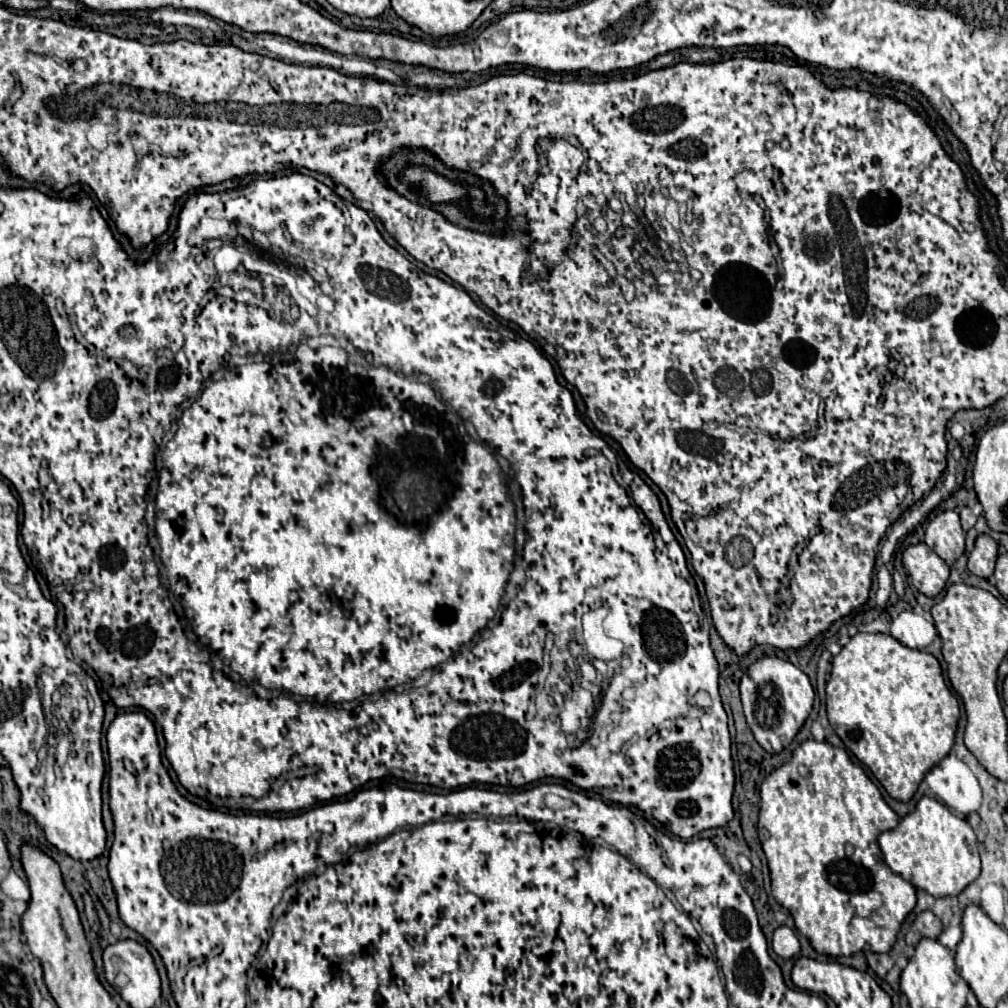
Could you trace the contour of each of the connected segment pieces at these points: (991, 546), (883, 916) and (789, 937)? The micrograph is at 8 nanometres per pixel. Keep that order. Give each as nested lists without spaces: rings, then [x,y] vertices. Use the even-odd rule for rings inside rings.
[[[980,534],[976,546],[968,558],[968,570],[980,578],[990,578],[994,574],[994,564],[998,558],[998,544],[992,536]]]
[[[804,740],[786,764],[764,778],[760,786],[758,834],[768,858],[772,896],[792,914],[798,932],[810,940],[816,952],[828,956],[850,956],[860,950],[890,952],[902,922],[916,906],[914,886],[888,868],[878,846],[878,836],[898,822],[898,814],[884,802],[864,768],[854,764],[846,750],[828,742]],[[798,764],[810,770],[808,778],[798,774]],[[848,842],[854,846],[850,856],[846,856]]]
[[[780,926],[772,938],[772,950],[780,958],[794,958],[800,954],[800,942],[788,926]]]

